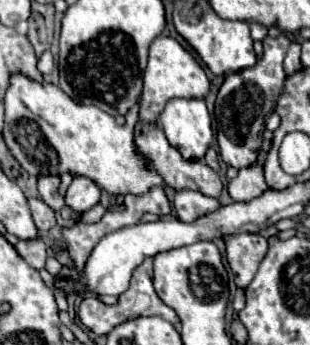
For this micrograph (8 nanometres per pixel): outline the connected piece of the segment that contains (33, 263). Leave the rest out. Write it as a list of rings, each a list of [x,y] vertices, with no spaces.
[[[34,239],[34,241],[18,241],[16,245],[18,255],[34,269],[42,269],[46,263],[46,245],[42,239]]]

